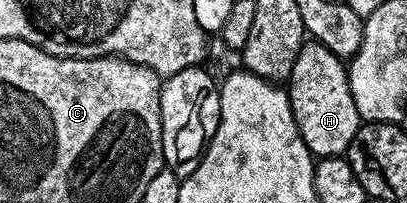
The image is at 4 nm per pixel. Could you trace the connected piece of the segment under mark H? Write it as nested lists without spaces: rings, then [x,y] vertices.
[[[306,41],[298,53],[298,61],[294,61],[292,75],[286,81],[288,100],[294,113],[294,121],[300,130],[302,141],[306,141],[308,150],[316,157],[340,157],[348,150],[348,146],[354,141],[362,120],[358,109],[354,105],[354,97],[350,93],[348,84],[348,68],[326,45],[315,41]]]

